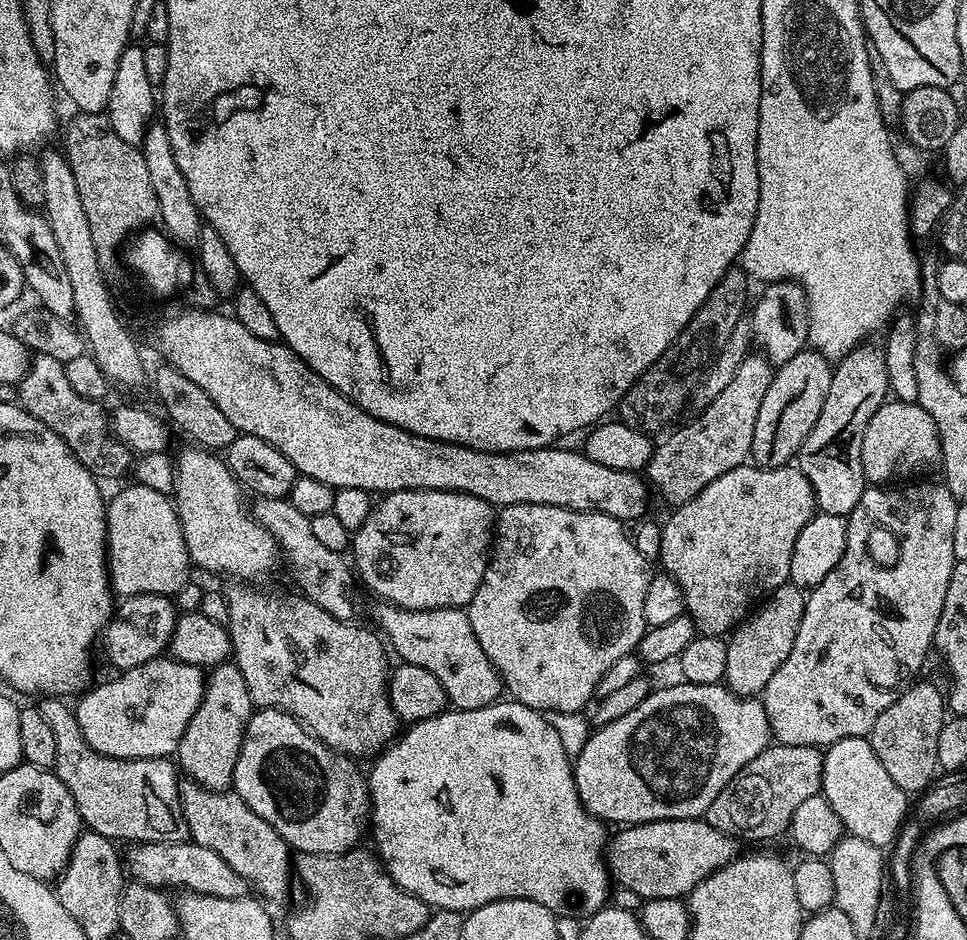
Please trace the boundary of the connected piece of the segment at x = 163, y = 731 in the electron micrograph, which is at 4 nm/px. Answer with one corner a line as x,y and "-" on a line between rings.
168,654
158,656
150,662
142,662
142,666
123,669
113,680
108,680
105,684
97,683
89,687
75,701
77,704
74,704
78,730
82,730
82,738
90,747
98,750
98,754
127,760
171,757
180,744
190,718
194,718
194,710
198,710
202,702
205,683
205,669
174,660

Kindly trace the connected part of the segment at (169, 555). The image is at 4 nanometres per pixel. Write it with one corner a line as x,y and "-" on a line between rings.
129,483
129,488
124,488
116,497
109,499
106,504
106,519
108,521
108,579
110,587
117,597
137,596
138,594
158,594
159,596
175,597
178,590
182,590
182,586
189,583
188,568
190,569
190,561
188,558
188,547
184,541
182,534
182,526
180,519
176,513
176,505
171,499
162,494
158,494
158,490
150,490
150,486
142,486
141,484

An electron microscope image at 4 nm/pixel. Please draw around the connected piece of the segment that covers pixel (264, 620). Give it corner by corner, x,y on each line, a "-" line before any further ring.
252,582
229,584
232,585
226,588
226,627
232,640
232,656
246,678
246,690
250,690
250,698
257,709
281,708
299,720
325,746
353,758
375,757
397,739
396,711
388,697
389,653
385,641
375,631
359,628
356,622
334,618
326,614
322,606
300,594
271,596

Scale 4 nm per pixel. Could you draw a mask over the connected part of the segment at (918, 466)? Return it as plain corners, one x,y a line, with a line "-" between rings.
885,400
881,408
874,410
874,418
862,434
862,470
869,485
888,486
899,481
899,476
916,478
919,472
941,463
940,435
934,418
918,402
909,400

